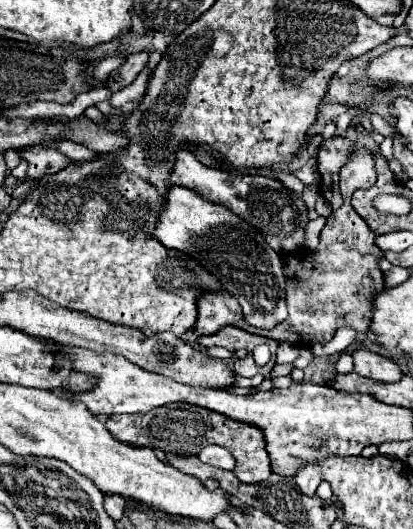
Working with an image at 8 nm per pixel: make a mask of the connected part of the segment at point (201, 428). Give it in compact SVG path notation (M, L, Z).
M164 405L152 409L148 413L134 413L134 415L114 415L108 417L106 429L120 441L142 445L142 447L158 447L166 453L178 455L196 455L206 445L222 445L226 447L232 457L236 459L234 475L242 483L262 483L270 477L270 455L266 453L266 439L262 431L254 425L246 425L242 421L234 421L230 417L222 417L210 409L202 409L196 405Z

